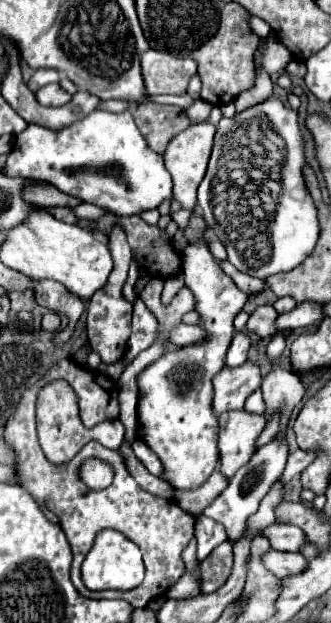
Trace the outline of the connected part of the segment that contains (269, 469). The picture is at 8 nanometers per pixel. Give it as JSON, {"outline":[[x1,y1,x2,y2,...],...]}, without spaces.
{"outline":[[269,442,265,446,261,446,257,450,257,454,251,458,249,466,243,466,235,476,233,480,229,482,229,486,213,500,213,504,209,504,201,516,207,516,207,518,213,518,217,522,221,522,225,528,227,528,227,534,229,534,229,540,235,542,237,538,241,538,241,534,245,532,245,522,247,518,257,512,257,506,261,502,261,498,269,492,269,488,273,486,273,482,281,476,281,472,285,470,285,464,287,464,287,442]]}

